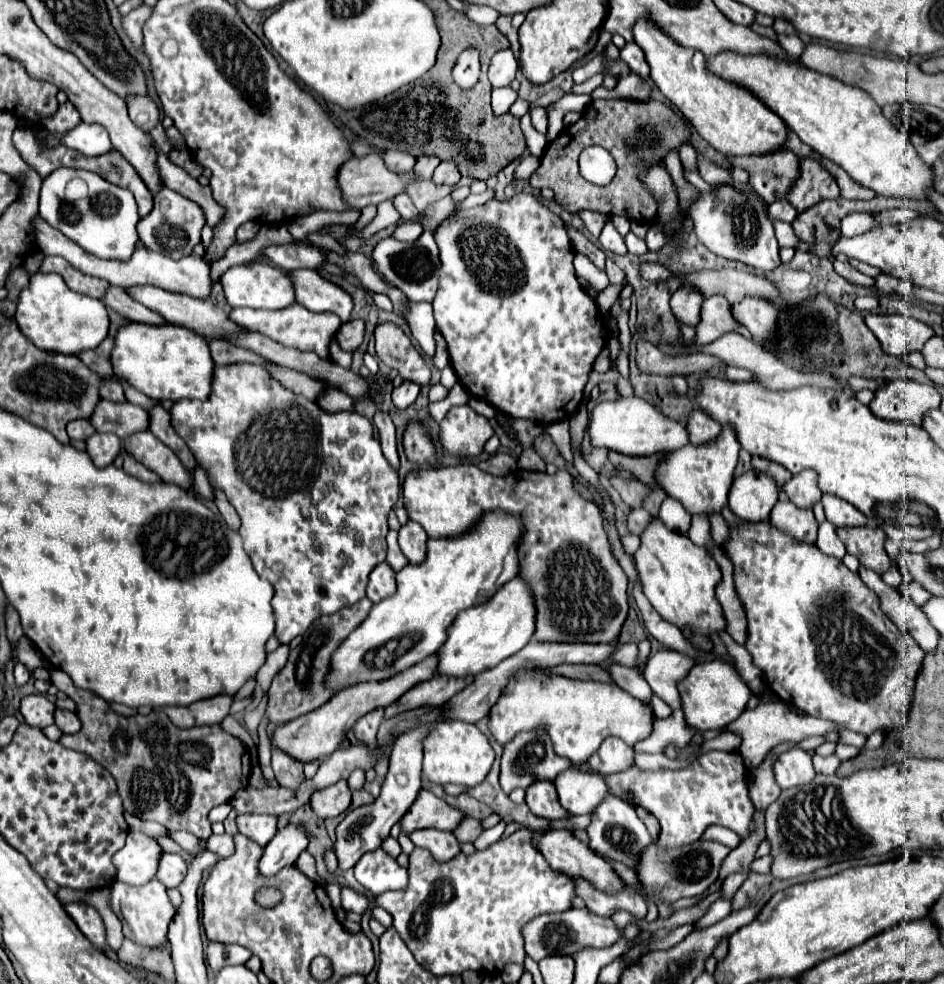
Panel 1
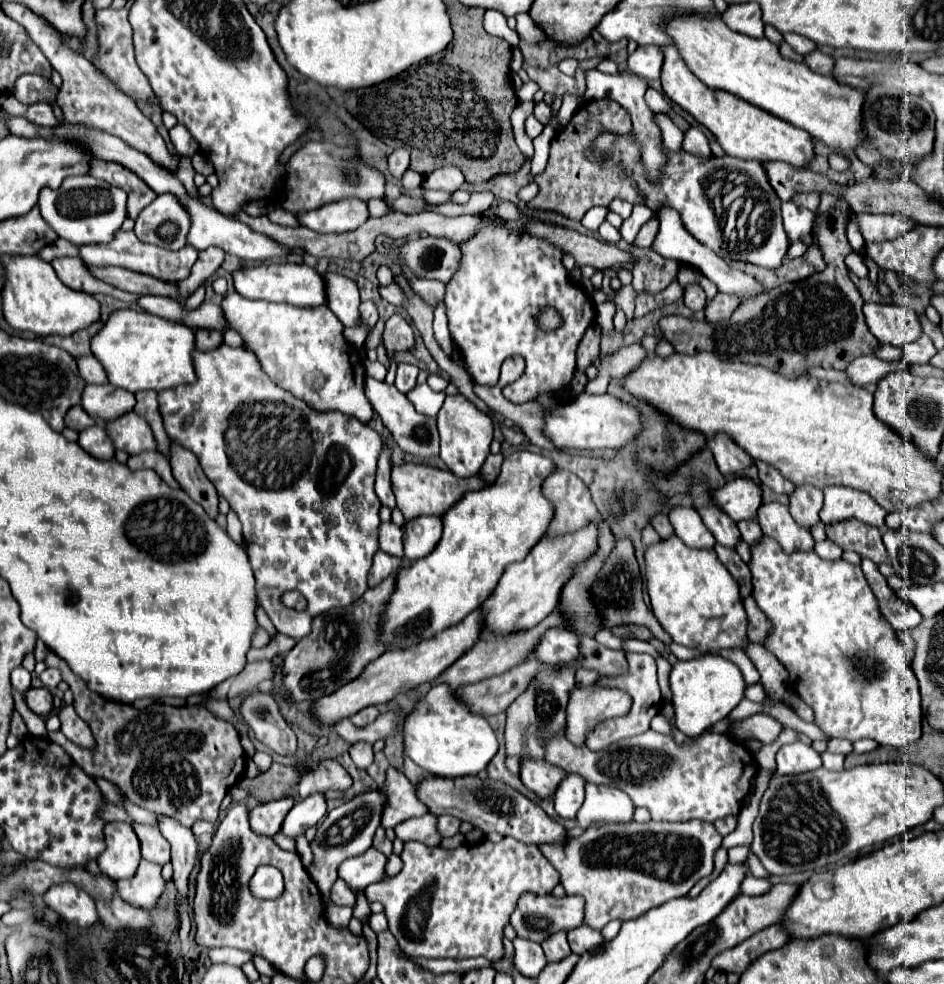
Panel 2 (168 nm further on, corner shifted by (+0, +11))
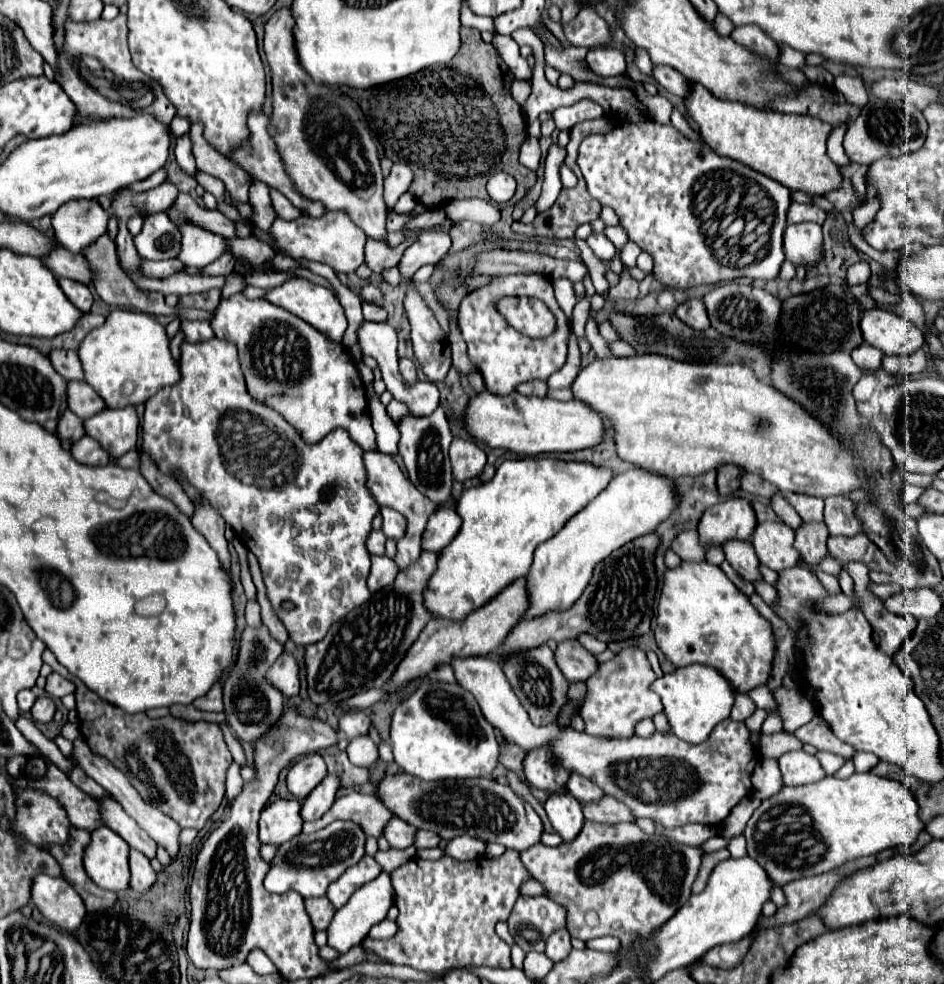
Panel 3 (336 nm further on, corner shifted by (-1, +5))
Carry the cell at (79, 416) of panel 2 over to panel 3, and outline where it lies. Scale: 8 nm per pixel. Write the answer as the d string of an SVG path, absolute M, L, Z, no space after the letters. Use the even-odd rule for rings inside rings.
M65 410L65 414L61 416L61 422L57 426L57 436L63 440L77 442L81 436L85 436L83 420L77 414L73 414L71 410Z

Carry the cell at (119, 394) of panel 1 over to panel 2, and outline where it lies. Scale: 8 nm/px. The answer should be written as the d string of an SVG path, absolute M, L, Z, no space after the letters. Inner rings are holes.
M82 356L82 358L76 358L76 362L80 366L80 376L84 378L86 384L106 384L108 382L102 364L98 364L94 356Z

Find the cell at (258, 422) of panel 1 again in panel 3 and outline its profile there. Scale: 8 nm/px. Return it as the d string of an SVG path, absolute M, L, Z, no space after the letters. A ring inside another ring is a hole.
M211 338L209 342L199 342L199 344L189 344L183 342L181 346L181 382L177 382L177 386L169 386L159 390L153 398L149 398L149 402L145 402L145 416L143 416L143 450L151 454L151 458L157 462L157 466L161 468L161 472L165 474L173 474L175 468L179 468L185 478L213 504L217 506L217 512L225 518L227 524L233 526L233 530L237 532L237 536L241 538L241 542L257 556L257 562L261 566L263 572L263 582L267 588L267 598L273 606L273 612L277 614L277 618L283 622L283 626L289 632L289 638L297 644L297 646L307 646L313 644L317 640L321 640L329 626L333 622L337 622L337 618L343 618L345 614L349 614L349 610L361 606L363 602L369 600L371 592L367 590L367 574L369 574L369 550L367 550L367 538L371 532L371 522L375 518L375 514L379 512L379 506L373 498L373 494L367 488L367 470L365 470L365 462L363 462L363 454L365 450L351 440L351 436L343 430L337 428L333 430L327 438L323 438L317 444L307 444L301 438L301 432L291 426L277 410L269 408L267 404L255 400L247 386L245 386L245 376L239 364L239 354L237 348L231 342L219 340L219 338ZM283 600L291 600L295 604L293 610L283 610L281 602Z

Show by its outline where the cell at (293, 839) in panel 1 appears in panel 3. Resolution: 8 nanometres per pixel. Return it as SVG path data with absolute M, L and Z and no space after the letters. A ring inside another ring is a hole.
M327 776L303 802L301 808L301 818L303 822L311 822L311 820L319 820L335 802L335 794L339 790L339 780L335 776Z

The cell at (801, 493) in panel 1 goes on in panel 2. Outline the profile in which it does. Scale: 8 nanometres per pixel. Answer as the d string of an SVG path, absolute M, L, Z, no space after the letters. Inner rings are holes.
M800 486L794 490L794 494L790 494L790 514L796 520L796 524L800 524L802 528L812 528L820 522L820 512L822 508L822 490L814 488L814 486Z

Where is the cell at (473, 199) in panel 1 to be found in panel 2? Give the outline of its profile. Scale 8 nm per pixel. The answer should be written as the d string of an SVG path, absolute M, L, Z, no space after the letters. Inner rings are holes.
M370 199L367 202L367 207L370 216L375 218L382 217L392 212L383 199Z

